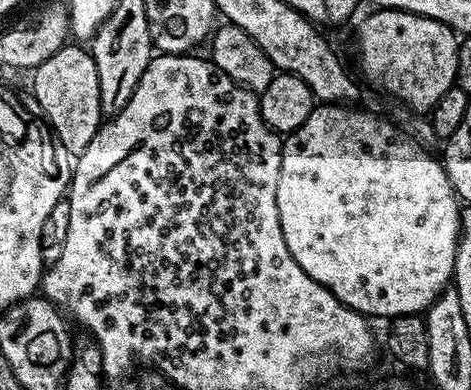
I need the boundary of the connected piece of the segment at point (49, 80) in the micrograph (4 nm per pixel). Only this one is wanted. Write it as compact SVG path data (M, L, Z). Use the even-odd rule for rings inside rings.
M67 44L48 56L44 64L37 66L32 77L32 93L54 126L54 133L60 140L64 140L64 148L68 148L71 156L82 154L84 148L92 145L104 118L93 53L89 49L81 50L78 46Z

